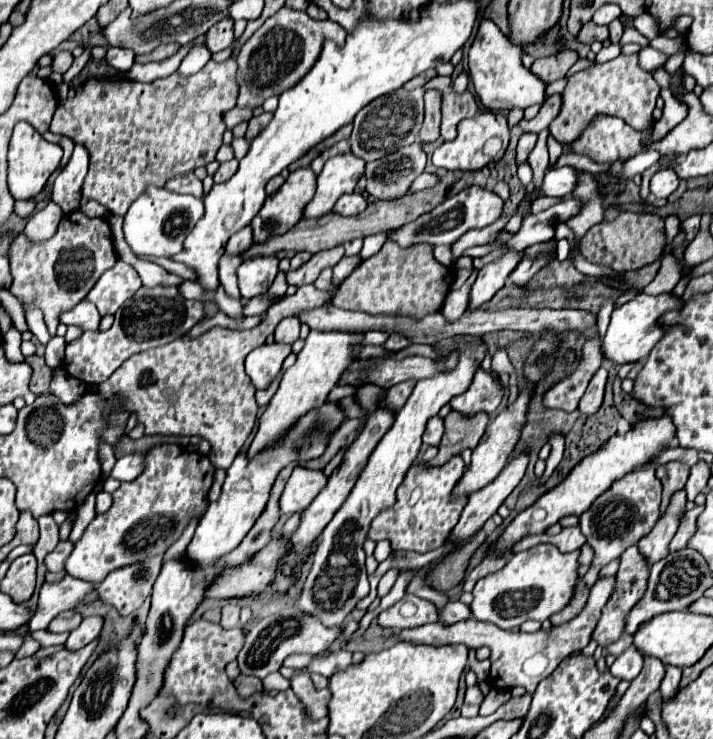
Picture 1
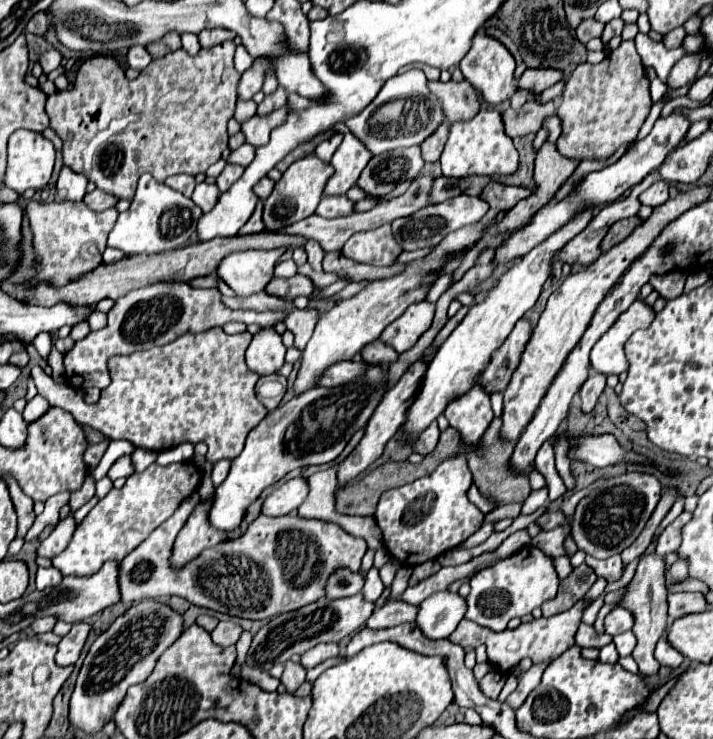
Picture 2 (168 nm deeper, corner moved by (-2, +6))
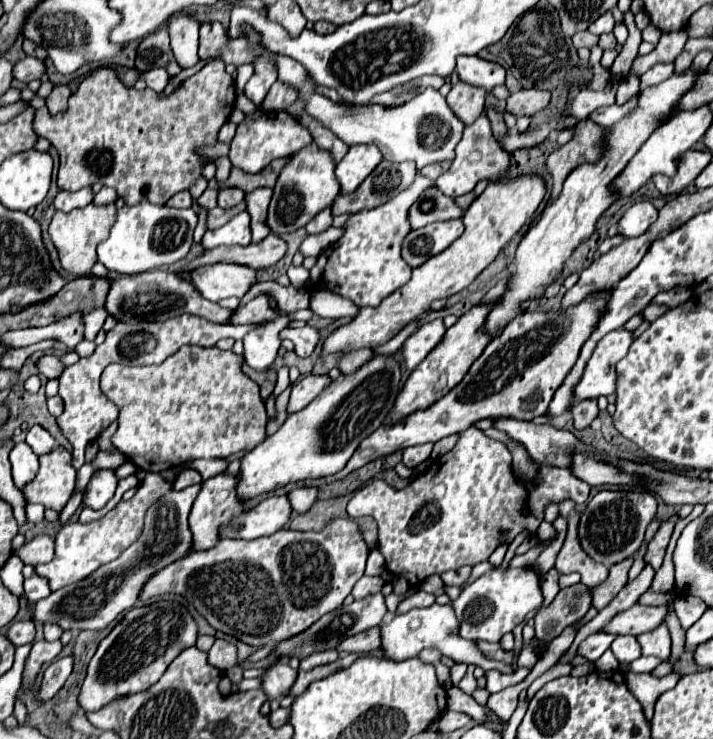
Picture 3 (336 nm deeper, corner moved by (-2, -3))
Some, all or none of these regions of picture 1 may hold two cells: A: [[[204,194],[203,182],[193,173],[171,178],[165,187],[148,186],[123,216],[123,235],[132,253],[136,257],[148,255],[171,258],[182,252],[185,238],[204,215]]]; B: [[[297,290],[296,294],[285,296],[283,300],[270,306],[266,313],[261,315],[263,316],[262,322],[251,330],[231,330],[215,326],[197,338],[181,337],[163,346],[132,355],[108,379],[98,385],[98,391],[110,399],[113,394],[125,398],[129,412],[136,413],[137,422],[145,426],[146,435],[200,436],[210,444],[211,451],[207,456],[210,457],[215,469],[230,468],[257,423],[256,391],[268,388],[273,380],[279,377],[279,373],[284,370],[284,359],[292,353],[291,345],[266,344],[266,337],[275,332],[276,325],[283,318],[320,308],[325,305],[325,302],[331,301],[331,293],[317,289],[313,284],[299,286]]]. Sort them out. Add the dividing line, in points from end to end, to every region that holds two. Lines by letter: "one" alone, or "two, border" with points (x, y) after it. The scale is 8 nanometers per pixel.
A: two, border (165, 186), (169, 191), (190, 194), (202, 199)
B: two, border (265, 343), (254, 348), (244, 358), (245, 373), (257, 389)

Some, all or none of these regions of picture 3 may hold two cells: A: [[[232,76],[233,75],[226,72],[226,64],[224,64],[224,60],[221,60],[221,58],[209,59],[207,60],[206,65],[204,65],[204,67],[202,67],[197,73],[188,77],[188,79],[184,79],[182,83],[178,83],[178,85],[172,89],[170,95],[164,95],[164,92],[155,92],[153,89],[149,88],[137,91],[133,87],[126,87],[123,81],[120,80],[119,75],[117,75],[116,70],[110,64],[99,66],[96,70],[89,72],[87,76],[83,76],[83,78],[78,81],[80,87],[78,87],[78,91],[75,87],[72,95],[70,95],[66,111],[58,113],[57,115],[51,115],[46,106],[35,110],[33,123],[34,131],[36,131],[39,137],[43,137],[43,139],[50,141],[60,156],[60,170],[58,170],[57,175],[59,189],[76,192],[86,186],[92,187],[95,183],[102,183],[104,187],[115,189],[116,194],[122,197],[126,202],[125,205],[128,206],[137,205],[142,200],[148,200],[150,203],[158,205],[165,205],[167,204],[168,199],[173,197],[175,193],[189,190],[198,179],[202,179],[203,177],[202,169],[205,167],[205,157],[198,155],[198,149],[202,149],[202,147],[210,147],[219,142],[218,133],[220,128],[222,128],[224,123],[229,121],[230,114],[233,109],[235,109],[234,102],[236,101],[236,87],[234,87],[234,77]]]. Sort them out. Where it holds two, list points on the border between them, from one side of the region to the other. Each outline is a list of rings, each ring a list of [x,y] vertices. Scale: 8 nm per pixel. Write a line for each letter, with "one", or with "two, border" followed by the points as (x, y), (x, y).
A: one

